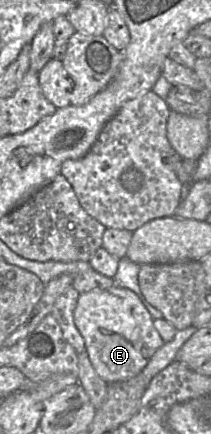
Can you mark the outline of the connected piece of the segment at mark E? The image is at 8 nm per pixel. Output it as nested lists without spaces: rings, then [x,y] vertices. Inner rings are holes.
[[[115,284],[108,289],[93,289],[80,294],[73,316],[94,370],[108,384],[138,375],[164,344],[140,297]]]

